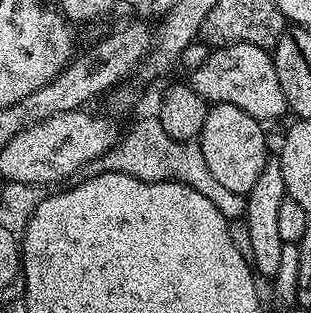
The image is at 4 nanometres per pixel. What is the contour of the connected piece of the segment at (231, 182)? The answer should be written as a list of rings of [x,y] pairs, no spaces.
[[[214,104],[207,114],[207,122],[203,122],[203,130],[199,143],[203,150],[203,158],[207,158],[207,166],[211,174],[227,190],[235,190],[242,194],[255,186],[259,174],[263,174],[263,166],[270,159],[271,152],[265,145],[265,132],[262,121],[251,118],[239,106],[230,104]]]

